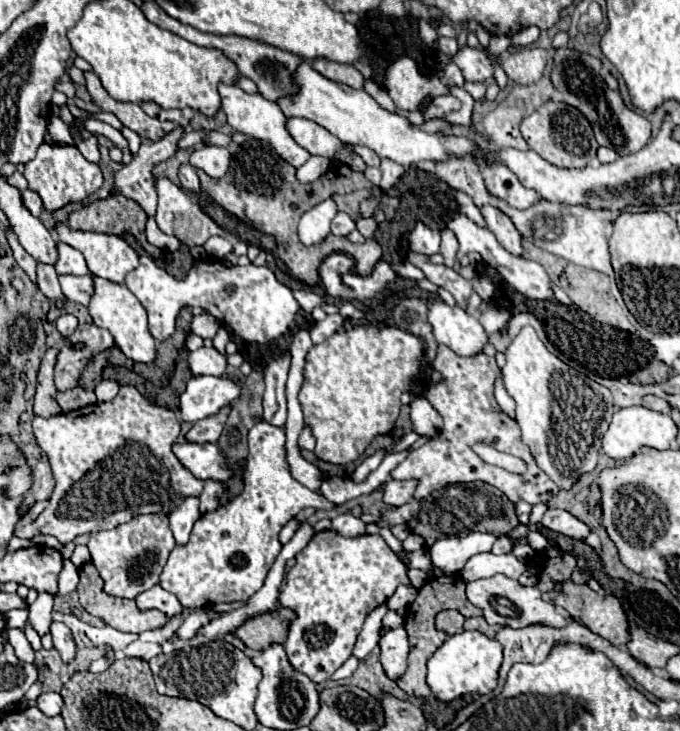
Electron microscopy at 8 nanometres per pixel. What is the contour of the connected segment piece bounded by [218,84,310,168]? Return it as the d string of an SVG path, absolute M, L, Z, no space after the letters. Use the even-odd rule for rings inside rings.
M220 84L220 86L218 86L218 92L220 92L220 98L222 98L222 110L226 112L228 124L230 124L234 130L238 130L238 132L242 132L242 134L246 134L246 136L250 136L250 138L258 138L258 140L270 142L270 144L276 148L276 152L278 152L286 162L290 162L294 168L302 166L302 164L310 158L308 150L304 150L302 146L298 146L298 144L292 140L292 136L288 134L288 130L286 130L286 126L284 126L286 116L282 114L282 110L280 110L280 106L278 106L276 102L266 100L260 92L256 92L256 94L246 94L246 92L240 90L236 84Z

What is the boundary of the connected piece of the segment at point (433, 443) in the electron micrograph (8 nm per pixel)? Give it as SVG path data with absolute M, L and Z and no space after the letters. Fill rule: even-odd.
M438 346L436 358L430 364L432 370L442 374L442 380L436 384L428 384L426 388L426 400L436 408L436 412L444 418L444 426L438 434L436 440L430 440L428 444L412 450L404 462L400 462L392 470L394 480L418 480L418 488L412 496L410 502L398 506L398 508L384 508L380 514L380 520L376 522L380 528L392 528L396 524L408 524L412 518L416 518L422 512L422 502L434 492L440 490L442 486L452 486L452 484L464 484L464 482L486 482L490 486L496 486L502 490L510 502L528 502L532 506L540 502L548 502L558 496L558 486L550 482L550 476L538 468L534 462L534 456L530 454L530 448L522 442L518 422L512 420L508 414L504 414L494 398L494 386L496 380L500 378L500 368L492 356L476 354L474 358L462 358L454 354L448 346ZM484 442L498 452L508 452L518 458L522 458L528 464L526 474L510 474L498 466L484 464L482 458L472 450L474 444Z

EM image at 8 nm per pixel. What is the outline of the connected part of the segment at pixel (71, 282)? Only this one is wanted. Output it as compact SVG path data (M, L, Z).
M64 274L58 276L60 286L62 286L62 294L72 300L78 302L82 306L88 306L90 302L90 294L92 294L92 278L90 276L74 276L74 274Z

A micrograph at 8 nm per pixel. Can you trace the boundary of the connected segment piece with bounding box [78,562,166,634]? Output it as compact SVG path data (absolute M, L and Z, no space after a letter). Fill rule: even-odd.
M92 562L80 566L80 584L78 584L78 596L80 596L80 604L94 616L102 618L108 626L120 630L120 632L134 632L134 634L140 634L140 632L146 632L146 630L154 630L154 628L160 628L164 626L166 622L166 614L158 612L158 610L140 610L136 606L134 600L126 600L126 598L114 598L114 596L108 596L104 592L104 582L96 570L96 566Z

